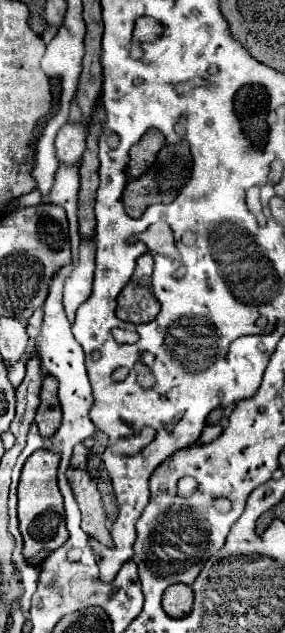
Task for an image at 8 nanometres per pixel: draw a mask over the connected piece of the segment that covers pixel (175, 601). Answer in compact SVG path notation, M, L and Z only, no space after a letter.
M182 583L170 585L170 589L166 589L162 597L162 609L170 617L184 617L186 613L190 613L192 603L194 603L194 593L188 585Z

